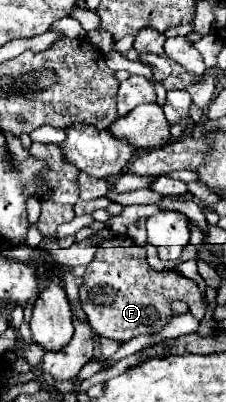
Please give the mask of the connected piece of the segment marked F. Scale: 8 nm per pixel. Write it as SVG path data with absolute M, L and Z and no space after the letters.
M111 238L99 246L95 260L87 266L87 272L83 276L79 300L97 336L115 342L129 342L135 336L161 330L173 318L171 302L175 300L187 302L189 312L197 320L203 320L207 308L193 280L175 270L153 270L145 260L145 248L135 246L123 238Z

